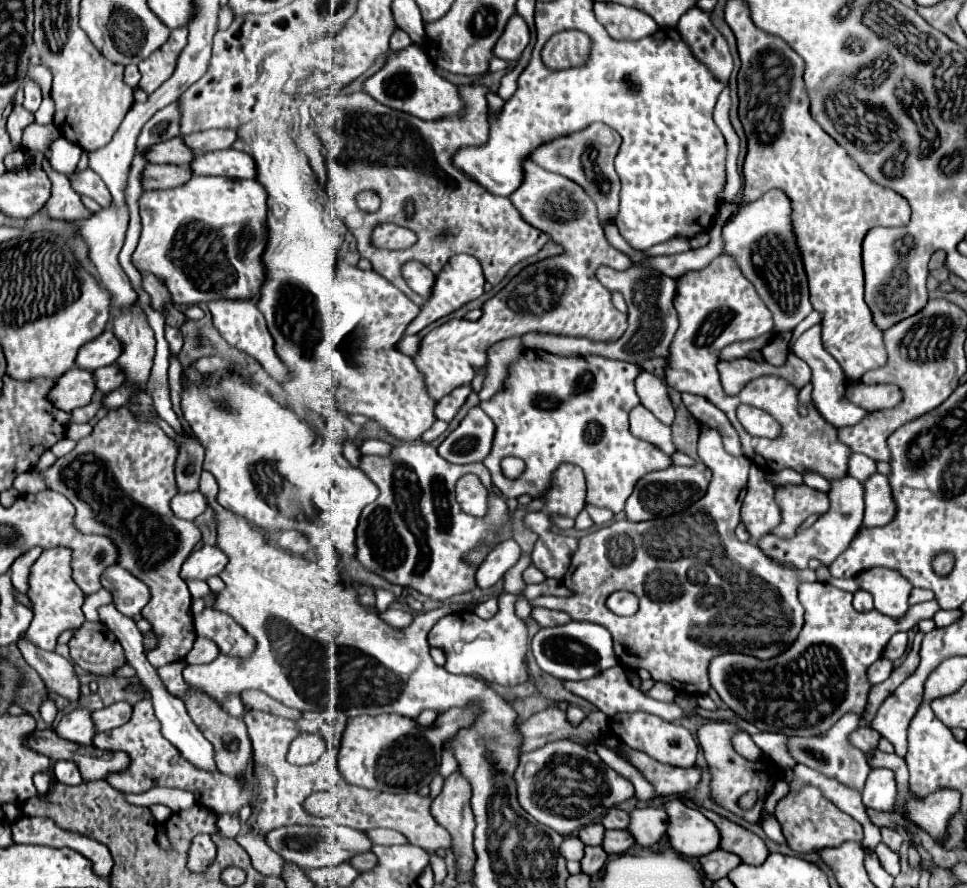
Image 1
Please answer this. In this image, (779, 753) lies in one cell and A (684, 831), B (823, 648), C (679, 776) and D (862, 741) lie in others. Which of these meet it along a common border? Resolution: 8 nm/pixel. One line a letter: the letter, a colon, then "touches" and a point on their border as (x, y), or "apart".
A: apart
B: touches (775, 732)
C: apart
D: apart

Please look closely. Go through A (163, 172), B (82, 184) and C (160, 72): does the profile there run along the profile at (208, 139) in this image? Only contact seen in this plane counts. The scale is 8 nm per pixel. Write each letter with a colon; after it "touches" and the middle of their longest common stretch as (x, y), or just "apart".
A: apart
B: apart
C: apart

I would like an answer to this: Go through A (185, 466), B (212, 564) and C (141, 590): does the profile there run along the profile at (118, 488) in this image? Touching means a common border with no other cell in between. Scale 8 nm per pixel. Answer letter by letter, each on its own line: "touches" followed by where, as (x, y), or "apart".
A: touches (174, 465)
B: touches (181, 566)
C: touches (141, 580)

